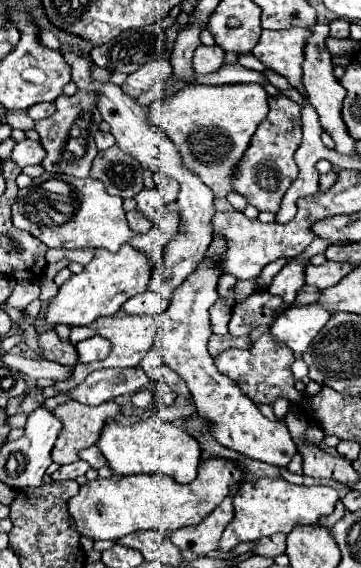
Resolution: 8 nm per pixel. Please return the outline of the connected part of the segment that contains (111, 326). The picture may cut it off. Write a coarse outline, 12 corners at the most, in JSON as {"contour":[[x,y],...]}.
{"contour":[[104,316],[98,334],[112,342],[108,358],[76,364],[68,386],[92,370],[138,366],[156,346],[158,318]]}

